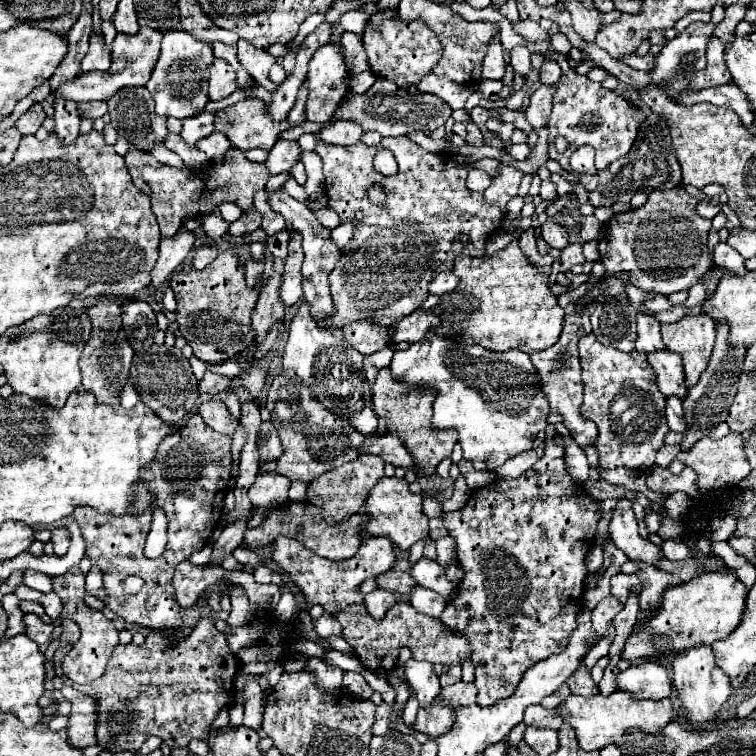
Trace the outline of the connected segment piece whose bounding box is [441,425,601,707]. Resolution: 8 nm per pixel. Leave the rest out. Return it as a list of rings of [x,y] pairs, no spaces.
[[[547,425],[547,441],[545,441],[545,451],[543,451],[543,457],[533,465],[531,469],[527,469],[521,477],[517,479],[495,479],[491,483],[491,489],[477,489],[469,495],[469,501],[463,505],[463,509],[455,511],[455,513],[449,513],[447,519],[443,519],[443,525],[449,529],[449,535],[455,539],[457,543],[457,561],[459,565],[465,569],[465,577],[461,579],[459,583],[459,589],[457,589],[457,597],[453,601],[447,603],[445,607],[445,613],[441,613],[443,617],[443,623],[449,627],[449,629],[459,629],[463,635],[469,637],[471,645],[473,645],[473,653],[471,653],[471,663],[475,665],[475,687],[477,687],[477,705],[479,707],[491,707],[493,703],[505,699],[505,697],[511,697],[517,689],[517,683],[521,681],[523,673],[537,661],[541,659],[547,659],[549,655],[557,653],[557,651],[563,651],[565,645],[567,645],[567,637],[569,633],[575,629],[575,615],[577,611],[583,607],[583,579],[585,575],[589,573],[587,567],[585,567],[585,555],[589,553],[589,549],[595,545],[595,531],[597,531],[597,523],[601,519],[599,515],[599,509],[601,505],[593,499],[589,499],[583,491],[581,485],[577,485],[571,475],[567,473],[567,467],[565,467],[565,453],[563,449],[557,445],[557,439],[555,439],[555,429],[553,425]]]

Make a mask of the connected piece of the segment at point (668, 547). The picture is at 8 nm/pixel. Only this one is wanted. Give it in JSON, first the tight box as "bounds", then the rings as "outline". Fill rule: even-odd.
{"bounds":[663,539,689,561],"outline":[[[681,539],[663,541],[663,553],[671,561],[689,561],[689,547]]]}

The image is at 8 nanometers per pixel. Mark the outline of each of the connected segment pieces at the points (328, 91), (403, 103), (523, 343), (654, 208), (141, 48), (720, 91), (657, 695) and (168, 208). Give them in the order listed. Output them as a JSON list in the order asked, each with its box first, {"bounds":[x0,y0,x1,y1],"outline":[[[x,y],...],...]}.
[{"bounds":[305,43,349,123],"outline":[[[327,43],[325,47],[319,47],[309,61],[309,73],[305,79],[309,87],[305,115],[309,121],[325,123],[325,119],[333,115],[337,103],[347,93],[347,77],[349,71],[339,45]]]},{"bounds":[337,79,451,137],"outline":[[[377,79],[375,85],[363,95],[347,95],[337,111],[339,119],[355,121],[361,125],[363,133],[379,131],[383,137],[407,135],[413,131],[435,131],[451,117],[451,107],[435,95],[411,95],[407,89],[397,87],[393,81]]]},{"bounds":[427,241,563,353],"outline":[[[517,241],[491,257],[457,255],[453,273],[459,275],[459,289],[443,295],[431,309],[441,319],[441,325],[429,329],[427,335],[481,345],[489,351],[521,349],[525,353],[535,353],[557,343],[563,311],[557,305],[557,297],[549,291],[549,273],[535,269],[523,257]]]},{"bounds":[599,187,713,295],"outline":[[[685,187],[653,191],[643,207],[619,213],[603,223],[599,237],[601,263],[607,275],[627,271],[641,289],[671,295],[695,285],[713,265],[707,253],[709,229],[711,219],[703,219],[695,213],[693,197]]]},{"bounds":[53,27,163,103],"outline":[[[141,27],[137,35],[117,33],[115,43],[113,43],[113,63],[105,73],[81,73],[77,75],[77,79],[73,79],[73,83],[65,83],[65,87],[57,87],[57,91],[53,93],[61,95],[61,99],[71,99],[77,103],[79,101],[107,101],[121,87],[145,85],[159,59],[161,37],[163,33],[151,27]]]},{"bounds":[675,83,753,129],"outline":[[[727,83],[723,87],[709,87],[705,91],[687,91],[683,95],[679,95],[679,99],[675,103],[681,105],[693,105],[697,101],[709,101],[715,105],[725,105],[733,111],[737,111],[741,123],[749,129],[753,123],[753,113],[751,107],[747,103],[747,97],[739,91],[739,87],[735,87],[733,83]]]},{"bounds":[615,663,671,699],"outline":[[[641,663],[631,665],[627,671],[621,671],[615,675],[617,689],[633,695],[633,699],[665,699],[671,695],[671,681],[667,675],[667,669],[657,663]]]},{"bounds":[124,147,269,237],"outline":[[[235,147],[227,151],[227,159],[223,163],[211,163],[203,169],[177,169],[157,163],[151,157],[149,159],[143,157],[147,157],[147,153],[137,151],[126,154],[124,159],[129,175],[133,179],[143,179],[151,189],[151,205],[161,227],[161,237],[175,235],[183,225],[183,219],[201,217],[217,209],[223,201],[231,201],[239,205],[243,211],[253,209],[253,193],[263,189],[269,179],[269,171],[263,163],[249,161],[243,155],[243,151]]]}]

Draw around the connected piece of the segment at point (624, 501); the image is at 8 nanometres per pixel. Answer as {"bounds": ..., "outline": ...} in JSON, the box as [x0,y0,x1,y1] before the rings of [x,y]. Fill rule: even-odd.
{"bounds":[609,497,661,565],"outline":[[[627,497],[617,499],[617,505],[613,507],[613,517],[609,521],[609,535],[613,543],[621,551],[625,551],[629,559],[639,559],[657,565],[661,551],[649,539],[641,537],[635,513],[631,509],[631,499]]]}

